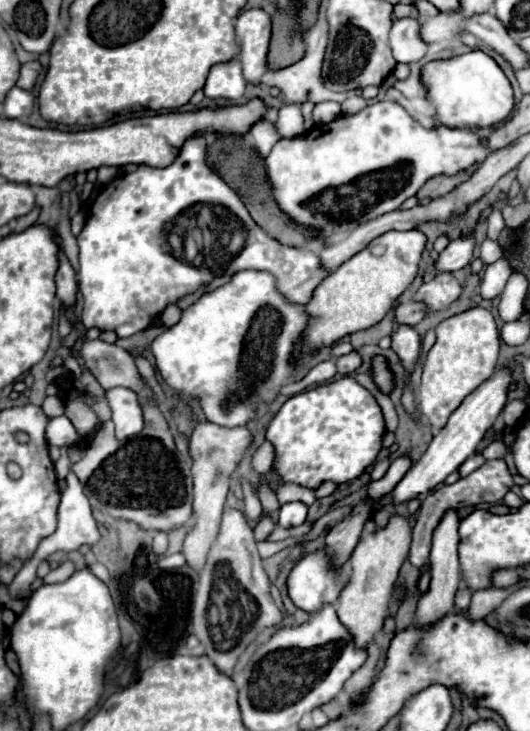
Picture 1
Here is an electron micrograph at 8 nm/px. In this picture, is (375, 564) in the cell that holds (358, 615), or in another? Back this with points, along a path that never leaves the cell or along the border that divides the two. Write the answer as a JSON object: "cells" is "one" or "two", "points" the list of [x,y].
{"cells":"one","points":[[361,613]]}

